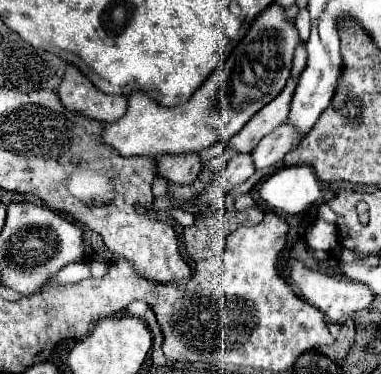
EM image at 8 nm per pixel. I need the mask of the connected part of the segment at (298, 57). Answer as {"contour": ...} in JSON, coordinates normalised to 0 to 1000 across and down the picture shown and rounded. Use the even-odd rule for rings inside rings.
{"contour":[[[790,115],[790,120],[780,120],[780,131],[774,131],[774,158],[769,158],[769,206],[780,206],[780,201],[801,184],[801,163],[806,163],[806,152],[801,152],[801,115]]]}

